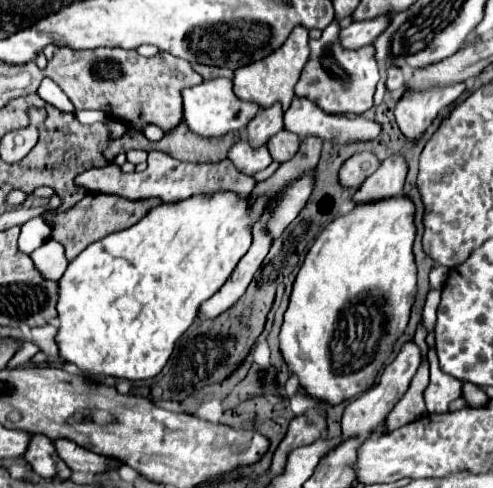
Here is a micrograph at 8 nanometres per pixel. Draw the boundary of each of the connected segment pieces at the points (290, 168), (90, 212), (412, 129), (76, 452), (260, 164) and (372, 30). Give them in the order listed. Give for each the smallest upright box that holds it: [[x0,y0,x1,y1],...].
[[251,136,323,198],[47,194,161,262],[393,84,465,140],[55,440,111,472],[229,134,273,174],[341,16,391,48]]

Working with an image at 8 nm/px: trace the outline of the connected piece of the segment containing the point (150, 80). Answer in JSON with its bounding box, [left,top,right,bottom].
[43,48,203,133]

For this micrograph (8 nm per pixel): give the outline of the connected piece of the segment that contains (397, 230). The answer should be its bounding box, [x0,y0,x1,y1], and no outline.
[281,196,417,404]

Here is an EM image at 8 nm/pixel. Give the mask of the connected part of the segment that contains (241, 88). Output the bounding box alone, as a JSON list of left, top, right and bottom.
[233,28,309,108]

